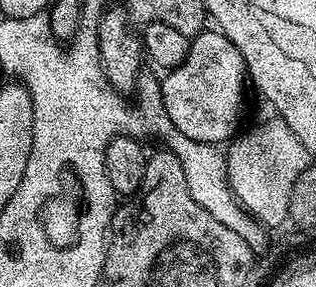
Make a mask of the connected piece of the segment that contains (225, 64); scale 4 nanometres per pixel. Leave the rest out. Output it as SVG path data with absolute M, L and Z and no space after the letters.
M203 31L191 37L184 63L169 70L160 84L168 119L176 131L188 139L221 146L239 132L238 120L242 117L242 96L248 90L248 74L240 51L236 51L223 33Z

